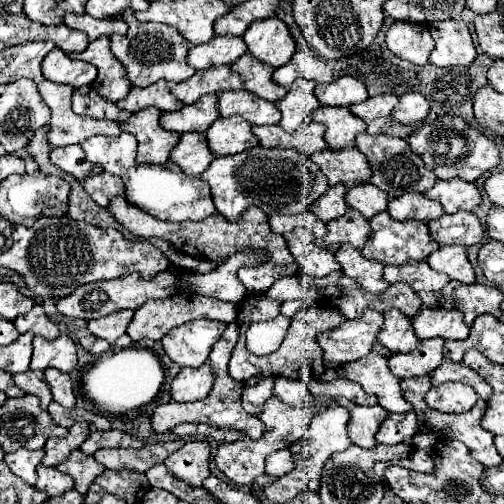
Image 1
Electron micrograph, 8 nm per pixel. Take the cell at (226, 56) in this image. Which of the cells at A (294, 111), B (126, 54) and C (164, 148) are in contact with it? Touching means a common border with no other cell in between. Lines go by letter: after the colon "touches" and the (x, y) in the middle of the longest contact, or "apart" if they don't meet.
A: apart
B: touches (187, 60)
C: apart

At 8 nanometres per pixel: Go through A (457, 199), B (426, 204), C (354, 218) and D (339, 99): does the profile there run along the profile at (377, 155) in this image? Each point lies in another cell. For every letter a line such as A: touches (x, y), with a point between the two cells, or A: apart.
A: touches (431, 187)
B: touches (407, 192)
C: apart
D: apart

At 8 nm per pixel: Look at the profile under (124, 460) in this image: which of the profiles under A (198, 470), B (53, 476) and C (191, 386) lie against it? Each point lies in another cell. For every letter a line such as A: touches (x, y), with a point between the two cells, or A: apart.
A: touches (174, 452)
B: apart
C: apart

